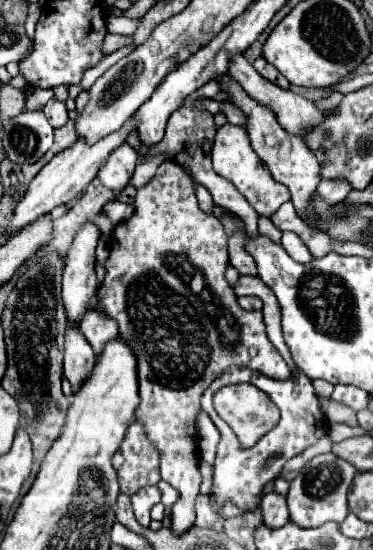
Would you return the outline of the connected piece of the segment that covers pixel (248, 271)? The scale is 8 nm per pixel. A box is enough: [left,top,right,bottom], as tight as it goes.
[229,235,257,275]

